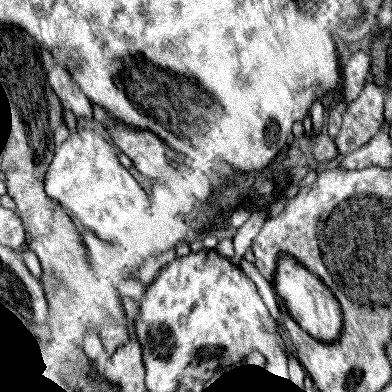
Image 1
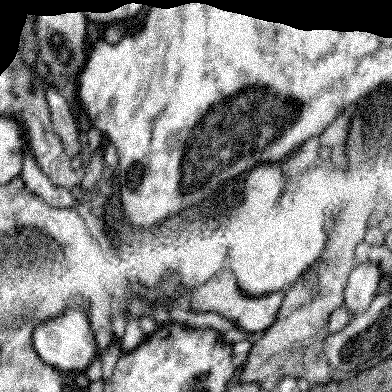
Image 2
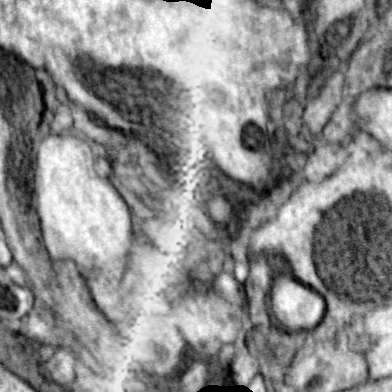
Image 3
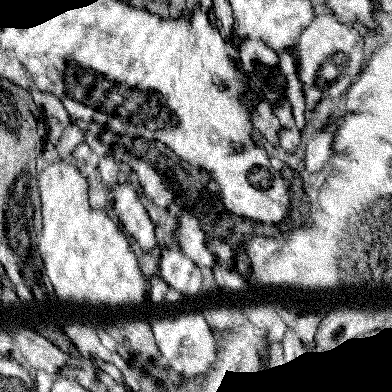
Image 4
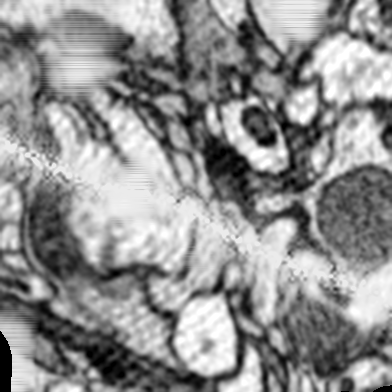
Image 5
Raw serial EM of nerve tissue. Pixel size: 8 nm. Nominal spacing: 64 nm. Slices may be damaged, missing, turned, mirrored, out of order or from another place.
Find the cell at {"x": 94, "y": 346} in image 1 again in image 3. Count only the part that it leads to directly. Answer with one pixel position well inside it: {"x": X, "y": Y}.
{"x": 61, "y": 369}

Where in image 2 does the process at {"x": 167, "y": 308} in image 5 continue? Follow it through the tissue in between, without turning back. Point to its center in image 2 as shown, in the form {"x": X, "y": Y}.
{"x": 253, "y": 313}

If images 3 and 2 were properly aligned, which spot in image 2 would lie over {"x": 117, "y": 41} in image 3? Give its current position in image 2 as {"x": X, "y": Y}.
{"x": 279, "y": 63}

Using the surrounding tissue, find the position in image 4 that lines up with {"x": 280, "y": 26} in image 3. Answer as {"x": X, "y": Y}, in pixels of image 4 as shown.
{"x": 265, "y": 65}

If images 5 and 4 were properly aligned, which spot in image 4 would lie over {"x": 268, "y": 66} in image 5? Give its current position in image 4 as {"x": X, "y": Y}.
{"x": 275, "y": 134}

